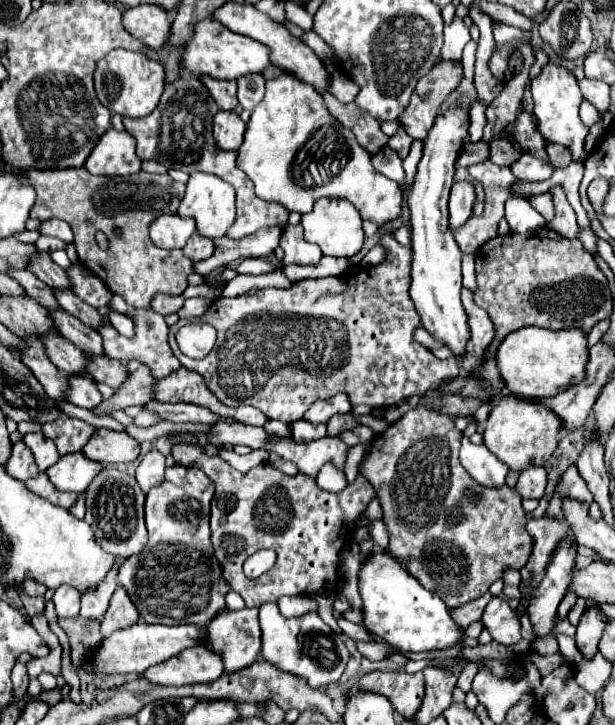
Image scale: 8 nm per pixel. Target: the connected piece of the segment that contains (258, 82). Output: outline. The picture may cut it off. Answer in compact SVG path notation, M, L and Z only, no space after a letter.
M255 73L237 79L237 83L239 83L239 105L245 111L253 111L253 107L259 105L265 95L265 79Z

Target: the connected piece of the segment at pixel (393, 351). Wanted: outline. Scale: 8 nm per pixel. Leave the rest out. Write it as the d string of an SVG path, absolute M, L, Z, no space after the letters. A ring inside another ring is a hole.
M383 235L381 241L379 241L387 251L387 259L377 265L377 267L369 267L369 269L361 269L357 273L349 273L349 275L339 275L339 277L325 277L325 279L301 279L301 281L295 281L289 289L279 289L279 287L267 287L267 289L261 289L257 291L255 295L239 295L239 297L233 297L233 299L225 299L225 297L219 297L215 299L209 309L195 321L201 321L201 323L209 323L217 329L217 343L215 347L211 349L211 353L203 359L191 359L187 355L181 353L181 349L177 347L177 341L175 341L175 333L179 331L179 327L183 325L183 319L179 323L169 327L169 345L175 353L175 357L181 361L183 367L187 369L193 369L197 371L203 379L205 379L205 385L209 387L209 391L227 407L241 407L241 405L253 405L257 409L261 409L269 419L279 419L283 423L295 423L297 419L301 419L305 415L305 411L309 409L309 405L317 399L327 399L335 393L347 393L351 397L351 405L369 405L371 409L385 409L385 407L391 407L391 405L399 405L401 401L405 401L407 397L413 397L413 395L425 395L427 391L439 391L449 379L457 377L459 369L457 369L457 359L437 359L429 349L425 349L421 343L417 343L413 339L413 329L421 327L421 319L415 311L415 305L409 297L409 285L411 285L411 251L409 247L403 247L401 243L395 241L393 235Z

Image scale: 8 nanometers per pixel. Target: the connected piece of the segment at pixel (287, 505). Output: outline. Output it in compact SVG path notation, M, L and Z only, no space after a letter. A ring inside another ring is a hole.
M179 443L173 447L173 457L185 465L185 467L199 467L209 475L209 479L215 483L215 497L211 505L211 541L215 549L215 557L223 567L223 577L229 581L231 589L237 591L247 607L261 607L265 603L275 603L283 595L315 595L323 591L335 589L339 581L339 569L341 569L341 551L349 543L351 529L357 527L357 521L371 499L377 497L373 485L359 473L353 483L349 483L339 493L327 493L323 489L317 489L315 479L305 477L303 473L295 477L287 477L279 469L263 463L253 467L247 473L235 471L229 463L225 463L221 457L207 457L201 455L201 447ZM255 549L273 549L277 553L277 563L259 579L247 579L241 571L243 561L249 557L249 553L255 553Z

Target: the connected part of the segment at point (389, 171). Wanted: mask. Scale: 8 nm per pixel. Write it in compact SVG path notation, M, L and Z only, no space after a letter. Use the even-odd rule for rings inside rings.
M389 147L377 155L373 155L373 167L387 178L396 181L403 187L405 193L409 193L411 185L405 185L405 171L402 166L402 159L395 151L391 151Z

